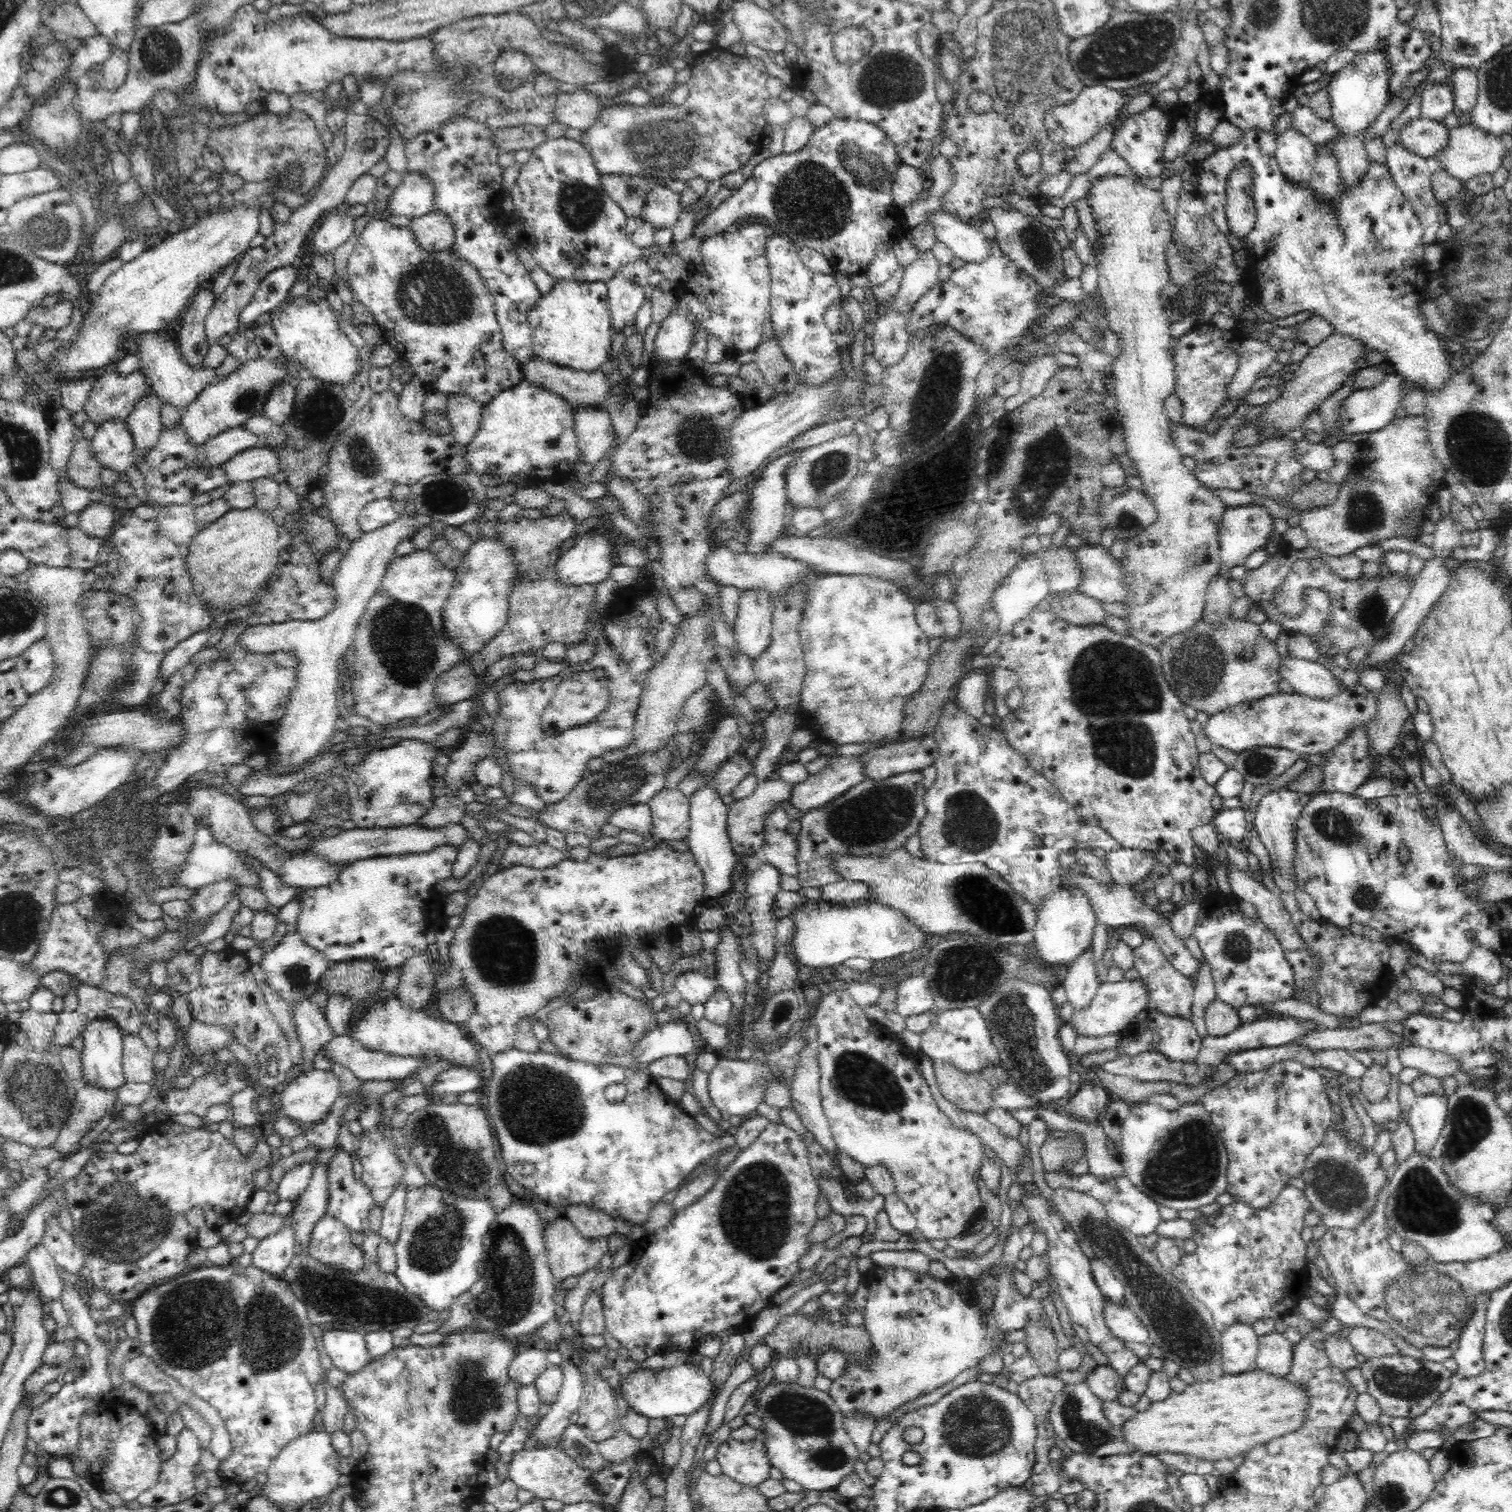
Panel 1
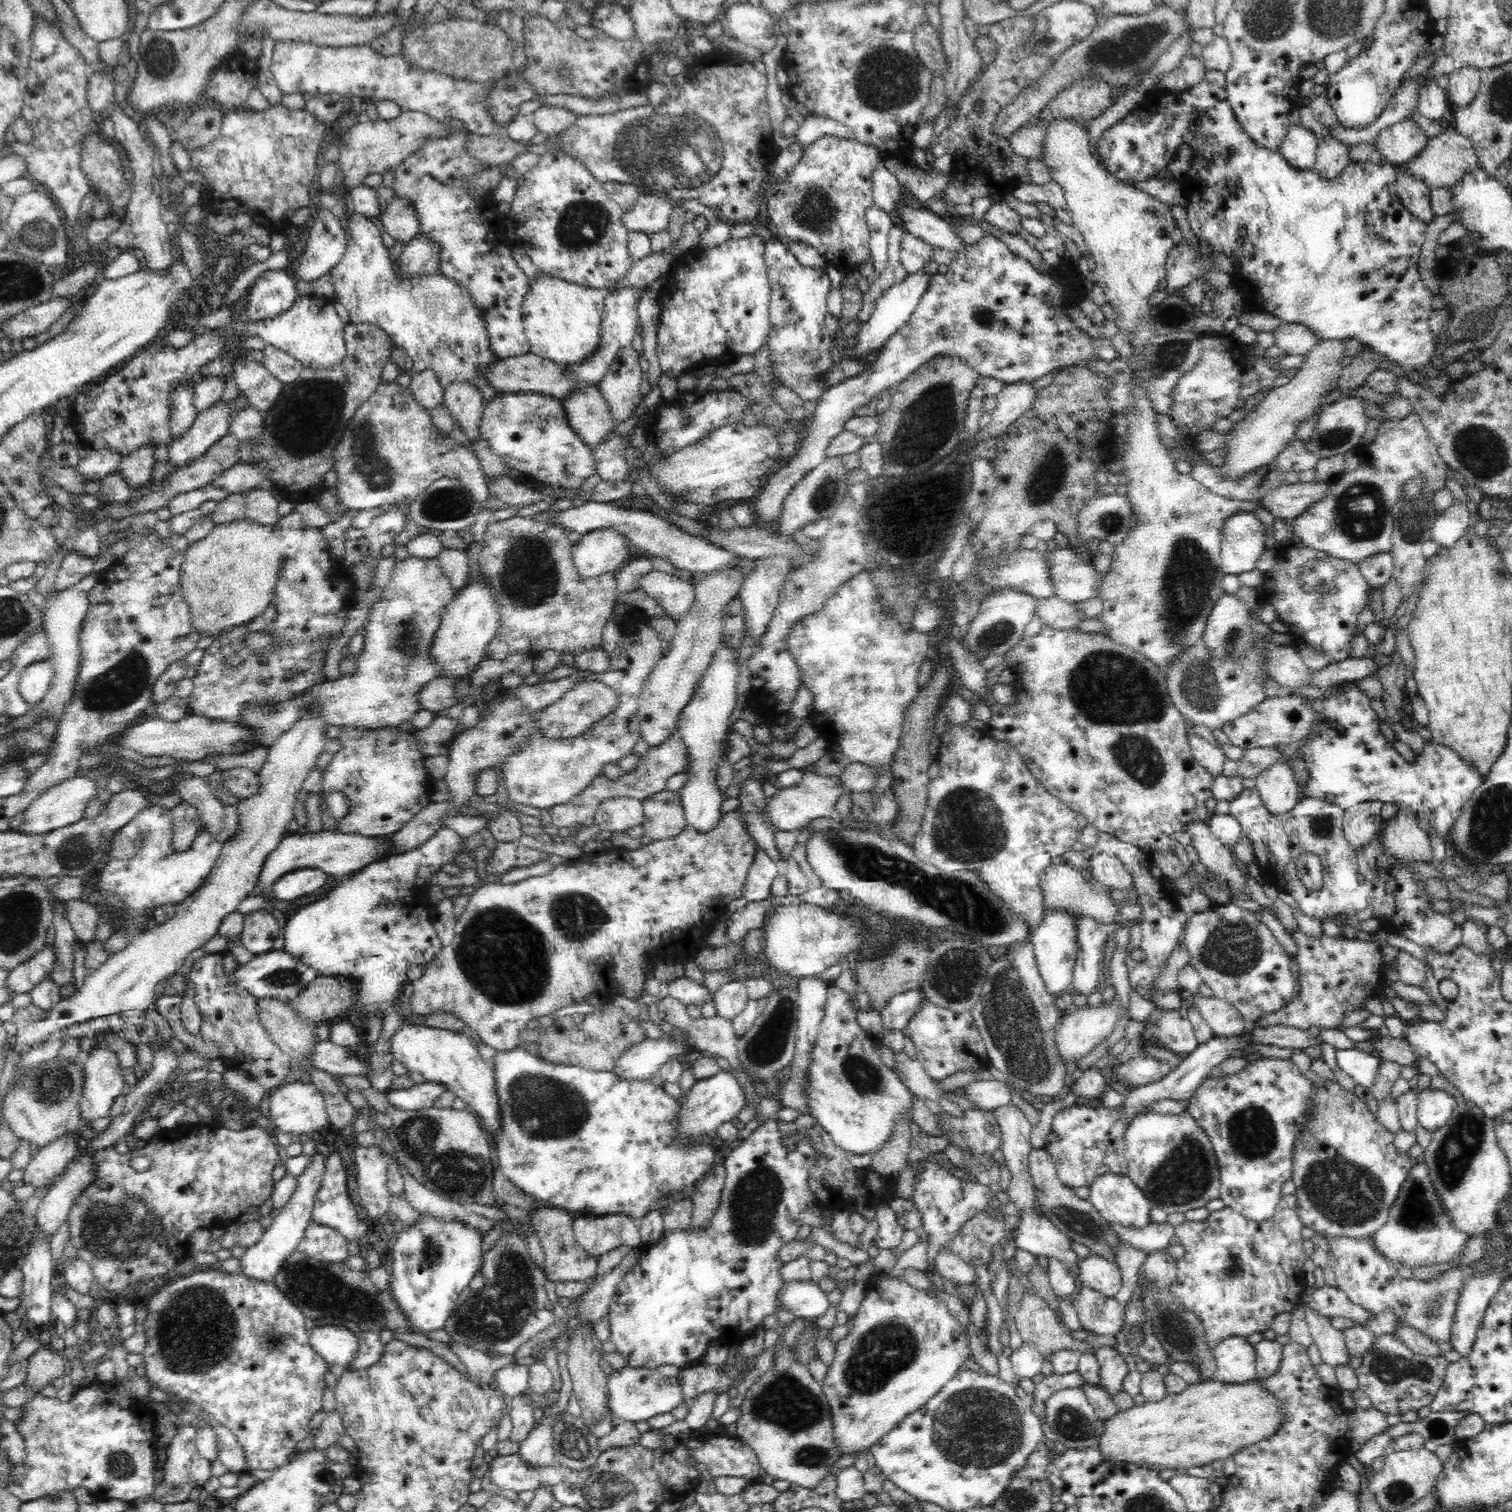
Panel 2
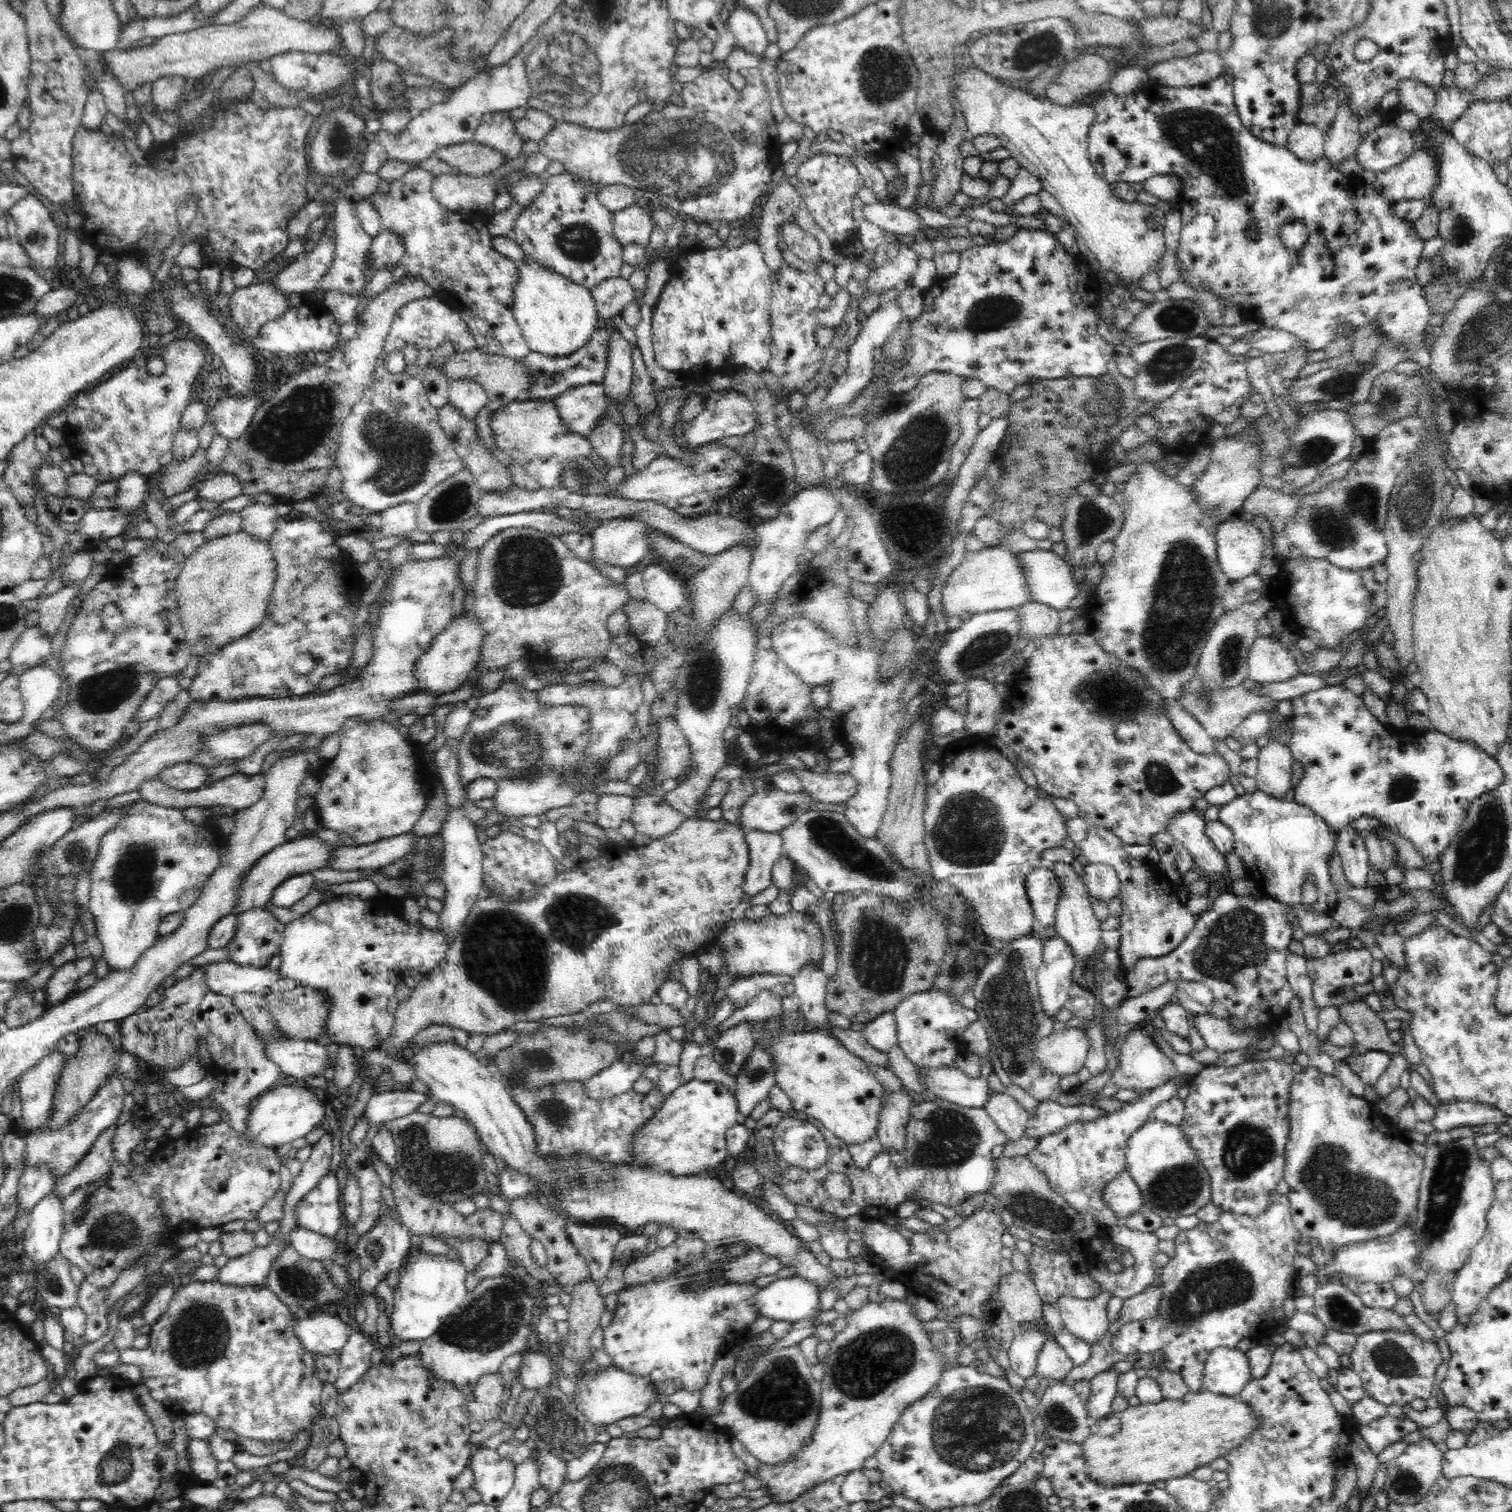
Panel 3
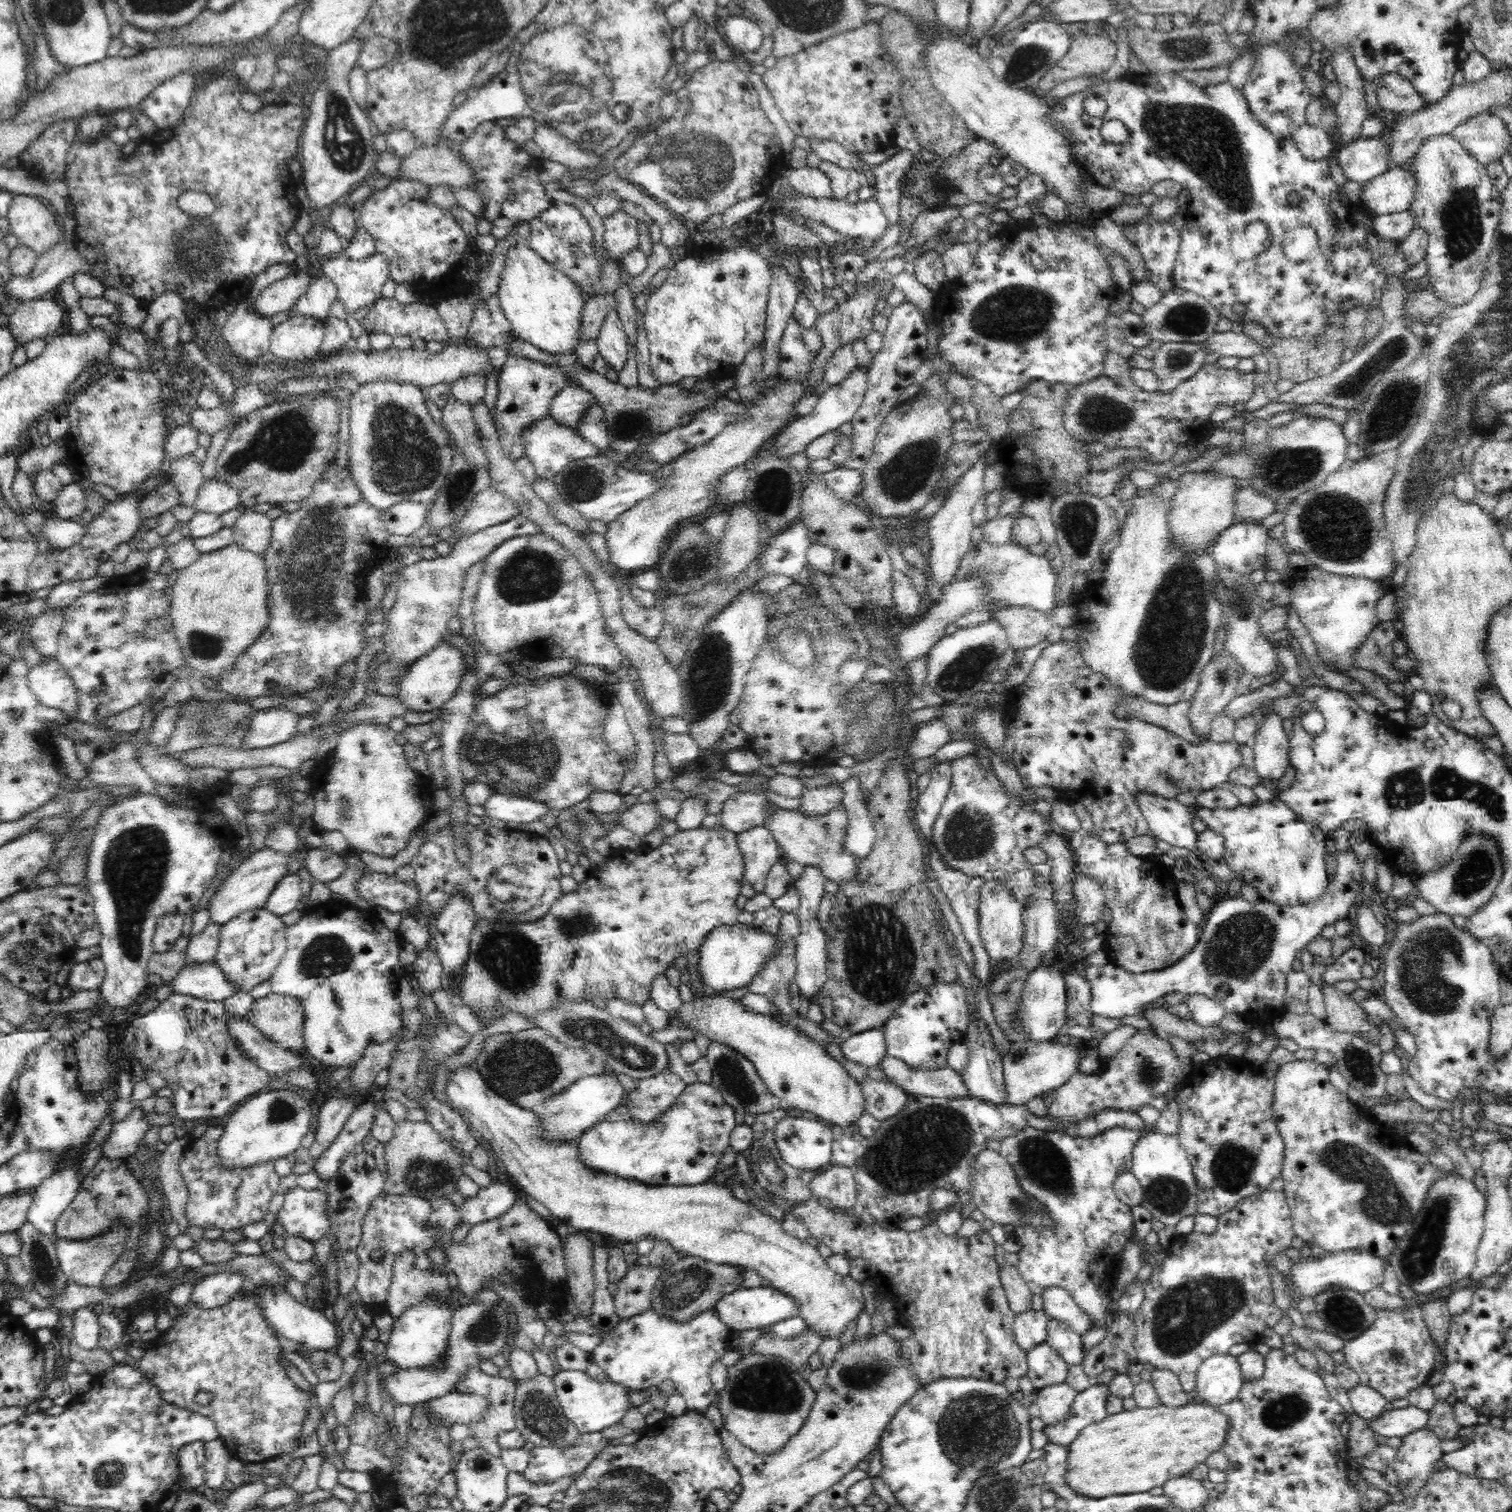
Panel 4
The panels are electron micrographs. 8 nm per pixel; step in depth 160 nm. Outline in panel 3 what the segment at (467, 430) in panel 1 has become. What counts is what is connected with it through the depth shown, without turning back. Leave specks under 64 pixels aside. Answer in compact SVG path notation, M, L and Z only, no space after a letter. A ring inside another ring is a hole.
M464 379L449 381L449 403L470 420L474 420L482 408L491 406L481 385Z

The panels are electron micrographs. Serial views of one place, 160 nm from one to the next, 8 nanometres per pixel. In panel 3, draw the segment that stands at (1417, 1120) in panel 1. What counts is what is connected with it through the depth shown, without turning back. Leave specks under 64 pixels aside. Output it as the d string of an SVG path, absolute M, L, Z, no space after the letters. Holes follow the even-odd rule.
M1452 1101L1440 1103L1434 1109L1434 1118L1431 1123L1436 1131L1447 1131L1457 1126L1480 1126L1488 1122L1504 1124L1508 1114L1504 1114L1499 1108L1481 1102Z

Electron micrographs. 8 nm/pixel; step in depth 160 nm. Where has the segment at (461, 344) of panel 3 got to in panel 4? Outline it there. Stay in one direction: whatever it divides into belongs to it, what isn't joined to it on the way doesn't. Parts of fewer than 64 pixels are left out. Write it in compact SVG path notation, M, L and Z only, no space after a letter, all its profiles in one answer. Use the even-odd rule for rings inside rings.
M378 299L375 306L368 312L367 318L364 319L367 331L369 333L385 332L394 338L400 336L407 336L412 341L417 338L422 338L428 342L429 340L437 340L441 343L447 340L448 329L435 306L426 305L420 301L410 304L401 304L394 301L394 299Z

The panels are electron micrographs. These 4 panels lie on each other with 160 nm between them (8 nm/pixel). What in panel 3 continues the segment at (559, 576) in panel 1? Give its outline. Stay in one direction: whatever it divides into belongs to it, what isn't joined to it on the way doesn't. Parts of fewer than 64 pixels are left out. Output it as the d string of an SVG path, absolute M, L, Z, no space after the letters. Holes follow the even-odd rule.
M616 517L603 521L591 532L591 560L620 568L635 567L648 554L647 532L650 529L649 524L636 517Z

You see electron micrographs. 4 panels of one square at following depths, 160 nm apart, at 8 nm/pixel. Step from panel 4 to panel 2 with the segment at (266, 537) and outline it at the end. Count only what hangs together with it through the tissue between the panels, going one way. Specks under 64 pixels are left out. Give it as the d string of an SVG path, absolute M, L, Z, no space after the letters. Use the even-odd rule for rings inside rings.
M251 489L246 495L246 514L245 518L260 525L273 527L280 518L278 515L279 502L274 496L273 489Z

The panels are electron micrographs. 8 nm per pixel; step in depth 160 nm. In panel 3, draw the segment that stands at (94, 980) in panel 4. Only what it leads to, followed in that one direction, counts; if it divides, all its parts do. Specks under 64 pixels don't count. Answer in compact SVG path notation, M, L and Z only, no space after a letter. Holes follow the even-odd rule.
M92 956L68 961L56 967L43 991L46 993L45 1006L60 1005L74 992L79 978L94 970L96 959Z

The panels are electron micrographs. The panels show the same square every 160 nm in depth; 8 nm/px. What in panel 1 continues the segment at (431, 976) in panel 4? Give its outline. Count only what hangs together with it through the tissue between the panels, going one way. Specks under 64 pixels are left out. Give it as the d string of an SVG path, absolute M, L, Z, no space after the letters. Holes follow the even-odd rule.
M445 845L429 852L358 860L342 868L338 878L332 884L307 889L284 885L278 873L263 866L259 870L260 889L266 895L272 910L294 900L296 894L301 896L297 925L292 929L300 933L308 947L324 954L331 964L354 959L374 959L376 968L380 967L380 971L386 976L390 970L396 967L402 968L404 962L411 956L425 952L430 944L436 942L436 933L446 927L441 910L441 900L444 896L436 891L436 884L440 880L452 877L453 866L459 852L460 850Z

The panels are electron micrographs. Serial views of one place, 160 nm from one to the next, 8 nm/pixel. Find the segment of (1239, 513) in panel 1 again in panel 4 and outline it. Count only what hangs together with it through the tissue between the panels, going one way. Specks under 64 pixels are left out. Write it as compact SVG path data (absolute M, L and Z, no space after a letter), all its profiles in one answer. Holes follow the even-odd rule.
M1242 521L1220 533L1210 550L1211 556L1219 568L1250 574L1266 567L1269 538L1264 525Z

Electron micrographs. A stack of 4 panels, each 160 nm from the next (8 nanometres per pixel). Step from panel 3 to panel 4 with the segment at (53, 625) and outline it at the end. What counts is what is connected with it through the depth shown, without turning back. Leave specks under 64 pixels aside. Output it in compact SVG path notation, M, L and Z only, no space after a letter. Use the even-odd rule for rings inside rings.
M46 609L35 616L29 628L30 638L42 657L54 658L57 653L58 636L64 624L62 609Z

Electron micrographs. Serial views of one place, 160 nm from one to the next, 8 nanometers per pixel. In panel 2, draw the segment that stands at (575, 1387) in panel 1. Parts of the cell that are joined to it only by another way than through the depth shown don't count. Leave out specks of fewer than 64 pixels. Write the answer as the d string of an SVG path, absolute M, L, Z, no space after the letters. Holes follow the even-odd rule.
M562 1413L553 1416L539 1415L526 1440L521 1442L519 1450L521 1458L531 1468L544 1468L554 1462L552 1426L560 1416Z

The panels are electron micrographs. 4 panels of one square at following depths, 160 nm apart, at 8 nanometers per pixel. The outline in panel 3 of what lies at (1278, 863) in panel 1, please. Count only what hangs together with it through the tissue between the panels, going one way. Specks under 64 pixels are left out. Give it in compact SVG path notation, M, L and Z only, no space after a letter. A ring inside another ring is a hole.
M1270 736L1270 743L1260 748L1257 760L1257 789L1278 800L1290 798L1294 787L1291 779L1292 766L1295 762L1290 747Z

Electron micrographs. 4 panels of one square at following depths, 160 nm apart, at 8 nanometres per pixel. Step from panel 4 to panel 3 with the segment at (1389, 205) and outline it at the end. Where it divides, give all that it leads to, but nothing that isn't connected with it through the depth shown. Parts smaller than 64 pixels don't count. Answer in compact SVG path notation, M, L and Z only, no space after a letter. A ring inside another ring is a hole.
M1429 147L1416 148L1404 162L1378 173L1372 185L1387 201L1430 199L1438 184L1438 161Z

